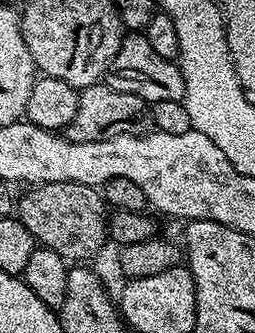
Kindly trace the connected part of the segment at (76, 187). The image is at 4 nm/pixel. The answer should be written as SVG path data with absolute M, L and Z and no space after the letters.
M75 181L47 182L31 187L16 204L16 217L28 228L39 245L46 246L56 252L70 264L90 262L94 253L108 242L108 203L95 187L76 184Z

